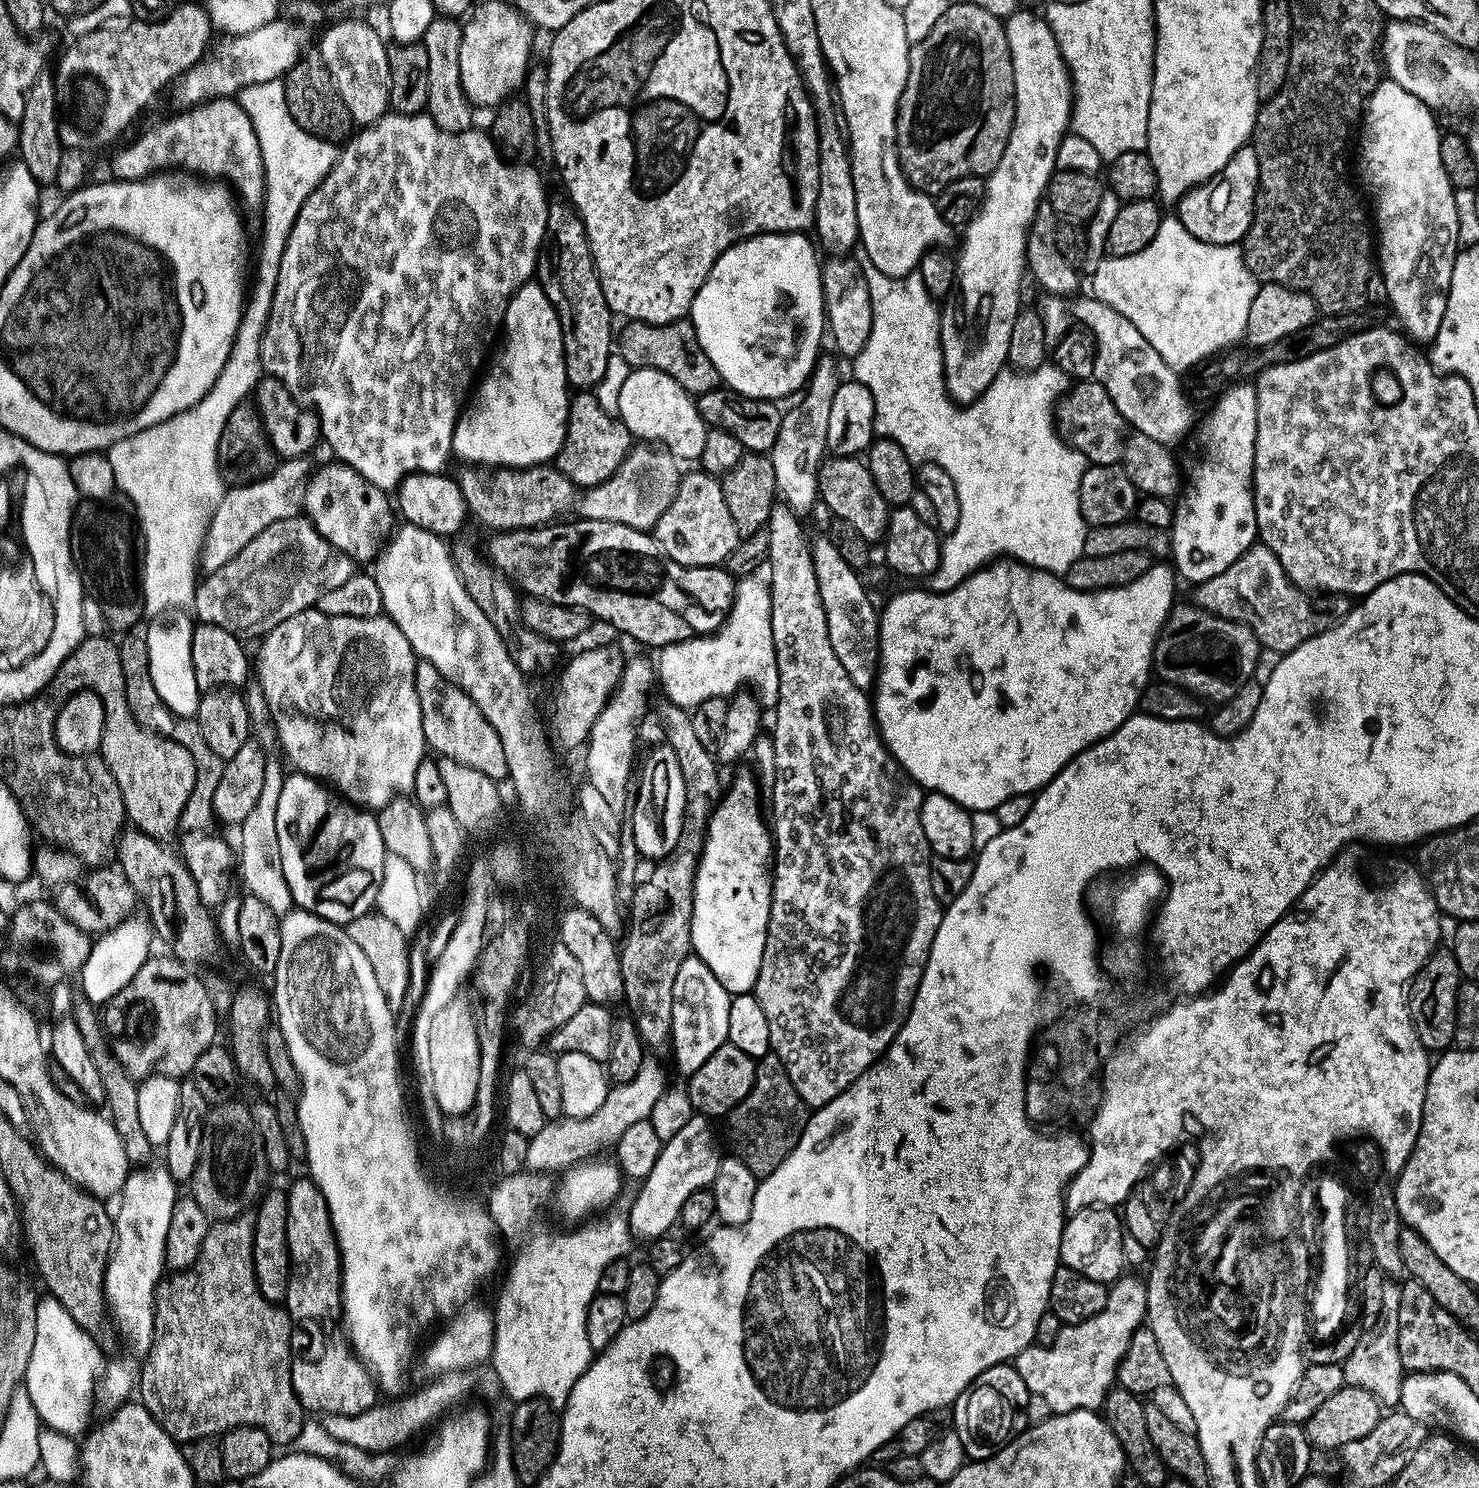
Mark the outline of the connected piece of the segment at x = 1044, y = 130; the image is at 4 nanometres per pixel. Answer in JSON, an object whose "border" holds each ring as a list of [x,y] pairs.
{"border":[[[1021,10],[1015,12],[1013,16],[1007,17],[1003,21],[1004,33],[1006,34],[1006,42],[1010,46],[1010,58],[1014,66],[1014,102],[1016,109],[1014,110],[1014,122],[1010,130],[1010,138],[1006,150],[1002,154],[1002,158],[998,162],[998,166],[993,172],[989,172],[986,177],[986,187],[984,190],[984,202],[976,212],[976,215],[968,221],[964,232],[964,250],[956,256],[956,286],[954,289],[954,301],[956,305],[947,313],[946,311],[940,318],[940,345],[942,346],[942,354],[944,355],[944,384],[948,388],[948,395],[956,401],[957,405],[963,406],[972,404],[985,392],[990,386],[990,382],[994,382],[994,378],[1000,372],[1005,371],[1008,364],[1008,351],[1010,350],[1010,330],[1014,330],[1014,318],[1020,313],[1022,301],[1020,301],[1020,287],[1024,284],[1024,276],[1026,278],[1026,242],[1028,241],[1028,231],[1032,225],[1034,214],[1038,210],[1038,206],[1045,199],[1048,183],[1053,172],[1057,171],[1056,155],[1058,154],[1058,146],[1062,142],[1062,138],[1069,135],[1070,125],[1072,123],[1072,74],[1069,72],[1066,62],[1062,58],[1062,50],[1058,46],[1058,38],[1054,38],[1054,30],[1050,30],[1047,19],[1043,15],[1040,16],[1036,12],[1027,12]]]}

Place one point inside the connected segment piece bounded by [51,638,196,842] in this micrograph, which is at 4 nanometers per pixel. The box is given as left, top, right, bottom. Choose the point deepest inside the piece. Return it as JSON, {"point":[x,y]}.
{"point":[156,776]}

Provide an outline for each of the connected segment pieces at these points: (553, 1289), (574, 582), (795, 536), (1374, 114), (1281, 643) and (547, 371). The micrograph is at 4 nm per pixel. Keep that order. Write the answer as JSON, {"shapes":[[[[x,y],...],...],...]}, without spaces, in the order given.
{"shapes":[[[[609,1211],[609,1216],[592,1220],[573,1232],[536,1232],[520,1248],[520,1253],[508,1268],[508,1277],[500,1288],[494,1303],[494,1342],[490,1368],[494,1380],[504,1387],[512,1402],[517,1400],[544,1400],[557,1410],[563,1409],[570,1398],[570,1390],[594,1359],[590,1338],[586,1338],[586,1310],[598,1291],[602,1270],[615,1260],[629,1254],[634,1237],[623,1211]]],[[[576,518],[573,524],[556,522],[551,526],[496,532],[488,540],[487,559],[504,573],[521,593],[538,600],[578,608],[589,617],[605,620],[640,644],[653,644],[656,650],[692,636],[707,636],[724,623],[732,611],[737,581],[727,567],[688,568],[674,562],[656,542],[655,535],[618,522]]],[[[777,506],[773,508],[768,523],[766,525],[766,568],[768,564],[768,576],[770,581],[770,591],[772,593],[772,613],[770,614],[770,626],[772,627],[772,637],[774,638],[774,654],[776,655],[776,669],[778,670],[778,698],[774,705],[776,711],[776,725],[772,728],[772,768],[776,771],[776,777],[772,780],[772,820],[770,816],[770,828],[774,833],[774,875],[772,878],[772,905],[770,906],[770,922],[768,923],[768,933],[766,934],[766,946],[762,954],[762,966],[758,970],[754,995],[762,1006],[766,1014],[766,1023],[770,1026],[771,1051],[786,1066],[786,1074],[790,1074],[790,1082],[794,1082],[794,1090],[804,1099],[809,1109],[815,1110],[829,1104],[838,1094],[842,1094],[854,1083],[864,1072],[868,1071],[870,1065],[876,1063],[883,1056],[884,1051],[892,1044],[893,1038],[898,1034],[898,1030],[906,1022],[910,1014],[910,1006],[914,1002],[914,994],[920,985],[922,974],[926,970],[926,962],[930,958],[930,946],[934,942],[934,934],[938,934],[940,917],[942,915],[942,905],[938,898],[934,898],[934,886],[930,886],[930,870],[932,869],[933,854],[932,848],[926,842],[926,834],[922,834],[922,802],[926,795],[925,789],[921,788],[892,757],[891,752],[884,744],[880,736],[880,729],[876,726],[874,715],[874,704],[870,699],[869,693],[863,688],[854,686],[850,682],[850,674],[842,667],[842,662],[838,662],[838,654],[834,654],[834,646],[830,646],[830,630],[826,626],[826,610],[820,601],[820,591],[818,590],[818,578],[814,570],[812,561],[812,546],[810,536],[804,533],[800,526],[801,517],[787,506]]],[[[1381,79],[1380,85],[1368,95],[1368,102],[1362,117],[1362,129],[1364,128],[1364,133],[1360,136],[1360,161],[1357,164],[1355,161],[1354,164],[1355,171],[1356,168],[1360,171],[1360,180],[1364,183],[1365,189],[1363,188],[1363,191],[1366,193],[1366,196],[1366,191],[1368,191],[1369,198],[1376,200],[1374,228],[1378,233],[1378,271],[1381,278],[1386,282],[1387,303],[1389,305],[1392,304],[1393,310],[1396,311],[1396,316],[1400,319],[1401,324],[1399,327],[1413,341],[1424,340],[1424,342],[1431,342],[1438,334],[1438,326],[1442,326],[1442,314],[1446,314],[1446,302],[1448,301],[1448,291],[1450,290],[1452,267],[1456,261],[1456,253],[1460,244],[1458,236],[1458,210],[1455,209],[1455,194],[1457,189],[1453,188],[1450,178],[1442,166],[1442,154],[1440,153],[1442,128],[1436,125],[1436,120],[1432,116],[1435,116],[1433,109],[1426,107],[1418,98],[1414,98],[1414,94],[1410,94],[1410,90],[1402,90],[1402,86],[1398,86],[1390,79]]],[[[1259,542],[1245,550],[1231,566],[1222,570],[1222,574],[1214,574],[1214,578],[1206,578],[1191,590],[1193,592],[1190,600],[1196,607],[1215,616],[1246,625],[1258,638],[1261,649],[1268,651],[1269,648],[1270,651],[1276,652],[1275,654],[1294,650],[1299,644],[1309,640],[1311,636],[1325,632],[1327,628],[1331,628],[1333,624],[1343,620],[1350,607],[1349,597],[1343,594],[1320,594],[1313,599],[1305,589],[1288,579],[1282,570],[1282,562],[1278,562],[1275,554]]],[[[539,282],[524,284],[509,298],[502,325],[502,340],[503,336],[504,345],[501,346],[500,353],[493,358],[492,365],[488,364],[483,369],[484,377],[479,377],[470,399],[463,405],[456,420],[451,455],[455,459],[457,457],[464,460],[460,462],[468,466],[544,466],[555,461],[561,446],[564,445],[564,435],[568,429],[570,385],[564,365],[560,315],[557,314],[550,298],[546,298]]]]}

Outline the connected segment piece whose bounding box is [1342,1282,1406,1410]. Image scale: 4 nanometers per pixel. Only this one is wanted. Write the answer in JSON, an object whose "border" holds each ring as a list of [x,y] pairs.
{"border":[[[1385,1283],[1382,1290],[1382,1314],[1372,1328],[1360,1332],[1358,1346],[1350,1350],[1343,1362],[1344,1383],[1358,1386],[1358,1390],[1370,1390],[1374,1398],[1385,1409],[1392,1410],[1400,1403],[1402,1384],[1406,1370],[1398,1350],[1398,1306],[1400,1305],[1400,1284]]]}

